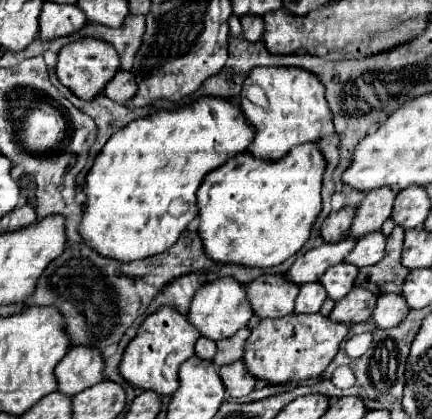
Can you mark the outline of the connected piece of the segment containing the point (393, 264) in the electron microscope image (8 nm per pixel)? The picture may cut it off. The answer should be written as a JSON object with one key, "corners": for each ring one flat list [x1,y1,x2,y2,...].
{"corners":[[394,227,392,235,386,243,386,255,380,263,362,267,356,277,356,287,364,287,376,295,384,293,400,293,406,275,410,275,408,267,402,267,402,239,404,233,400,227]]}

